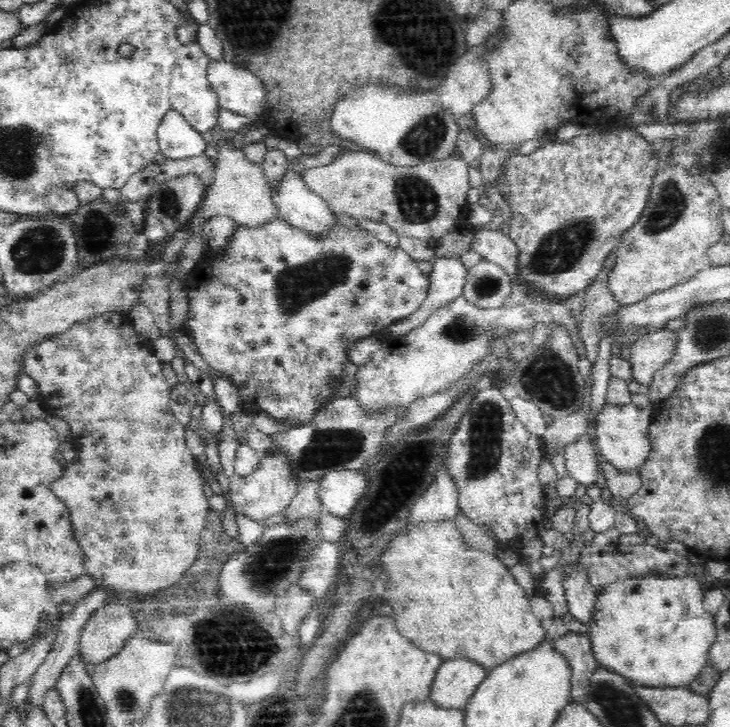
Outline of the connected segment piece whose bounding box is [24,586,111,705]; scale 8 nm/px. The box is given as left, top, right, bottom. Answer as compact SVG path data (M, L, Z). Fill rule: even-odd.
M94 587L90 593L85 594L84 598L80 598L74 605L73 609L63 616L59 622L57 637L53 642L52 650L48 653L48 656L44 659L44 662L38 666L38 670L30 676L28 680L28 696L26 696L26 702L30 705L42 705L45 699L45 694L51 688L54 688L58 684L58 678L62 676L62 670L68 666L72 656L80 653L80 638L82 638L82 628L84 624L90 620L92 612L98 610L98 608L104 607L109 599L110 589L108 587Z

